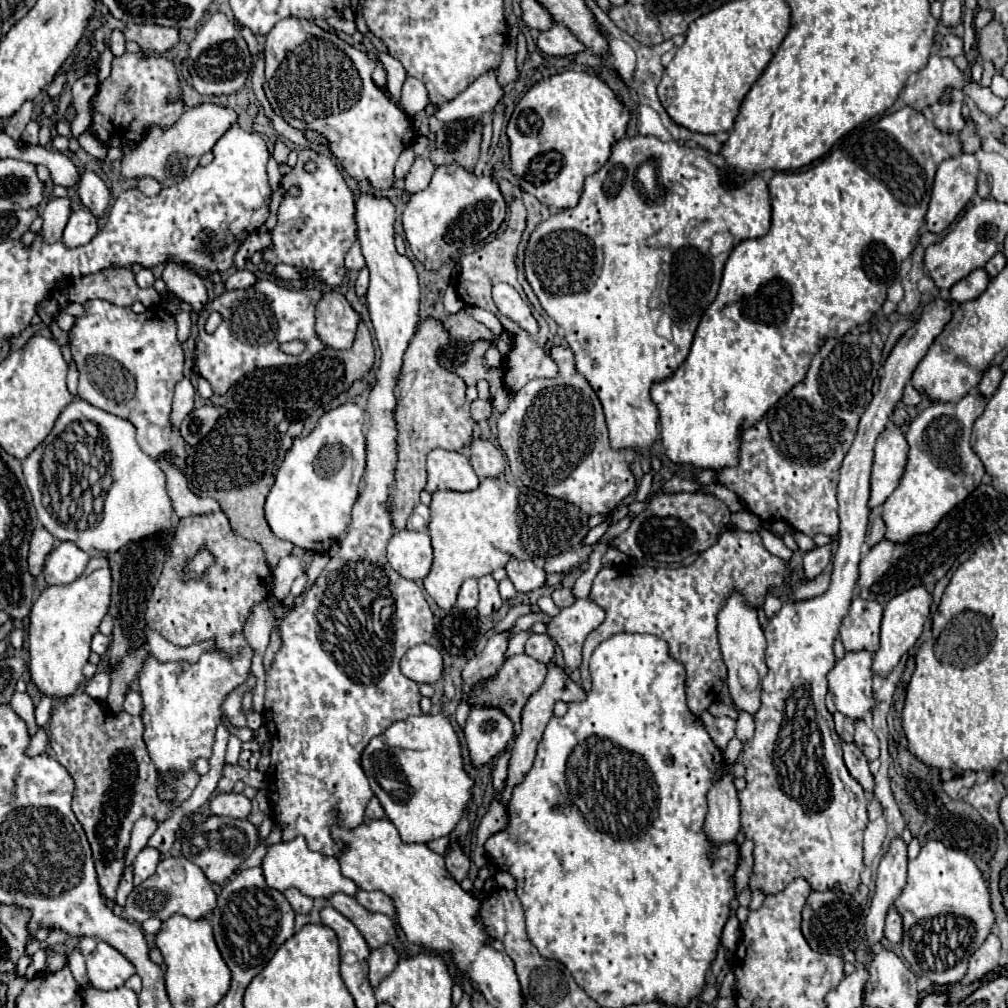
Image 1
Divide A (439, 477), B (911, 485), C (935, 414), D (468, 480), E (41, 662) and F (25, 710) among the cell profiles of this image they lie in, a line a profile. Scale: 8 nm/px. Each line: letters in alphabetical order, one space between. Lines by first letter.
A D
B C
E
F

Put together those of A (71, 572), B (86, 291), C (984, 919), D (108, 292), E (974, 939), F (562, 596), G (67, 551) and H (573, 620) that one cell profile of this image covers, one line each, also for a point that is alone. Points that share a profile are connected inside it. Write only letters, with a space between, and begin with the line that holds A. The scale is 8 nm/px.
A G
B D
C E
F
H

